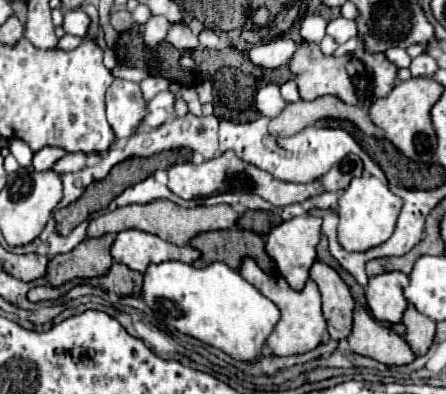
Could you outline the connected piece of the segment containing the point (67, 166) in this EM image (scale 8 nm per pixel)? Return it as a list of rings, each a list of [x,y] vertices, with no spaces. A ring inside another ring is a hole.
[[[70,152],[70,154],[66,154],[62,160],[58,160],[52,170],[58,172],[58,174],[78,172],[78,170],[82,170],[82,168],[86,166],[88,156],[90,156],[90,154],[86,154],[86,152]]]

